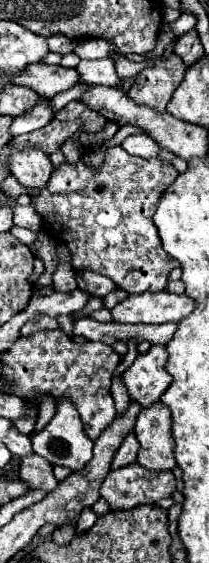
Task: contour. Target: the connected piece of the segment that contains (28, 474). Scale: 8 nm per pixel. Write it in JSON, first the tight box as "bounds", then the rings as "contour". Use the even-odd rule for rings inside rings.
{"bounds":[19,454,59,492],"contour":[[[27,454],[21,458],[19,476],[25,484],[31,484],[31,488],[47,488],[47,492],[59,484],[53,476],[53,466],[49,466],[39,454]]]}

